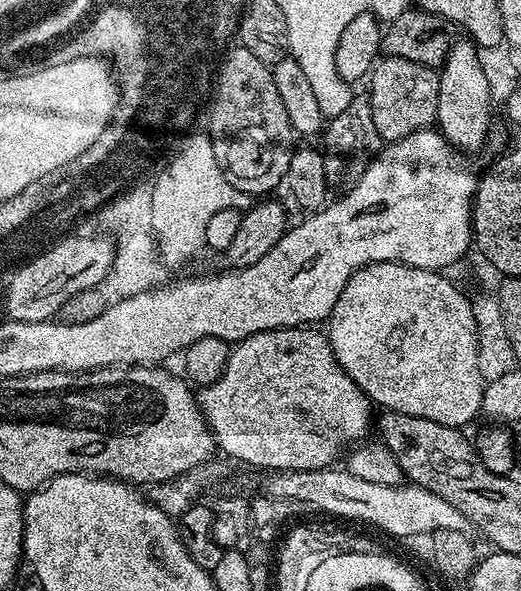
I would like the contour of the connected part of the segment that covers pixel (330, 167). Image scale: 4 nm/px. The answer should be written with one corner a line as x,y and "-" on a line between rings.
352,93
348,106
341,111
341,116
330,119
326,123
322,138
321,149
327,185
331,188
340,186
338,189
346,192
358,184
361,176
365,176
365,168
369,168
369,164
378,156
381,149
377,124
373,124
373,104
370,93

